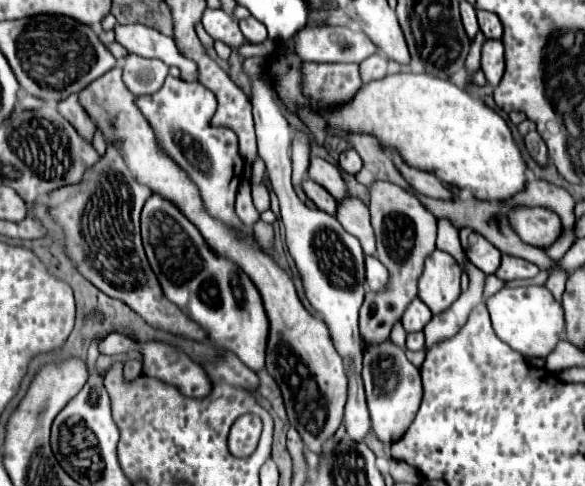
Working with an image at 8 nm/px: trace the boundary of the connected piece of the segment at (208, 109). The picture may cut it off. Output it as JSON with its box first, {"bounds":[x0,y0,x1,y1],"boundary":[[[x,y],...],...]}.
{"bounds":[137,75,243,229],"boundary":[[[169,75],[157,93],[137,97],[137,107],[155,131],[160,149],[197,185],[205,211],[231,229],[243,229],[243,223],[233,209],[235,193],[243,177],[243,159],[239,155],[237,135],[229,127],[217,127],[217,131],[211,127],[217,109],[215,95],[207,87],[201,87],[201,83],[187,83]]]}

